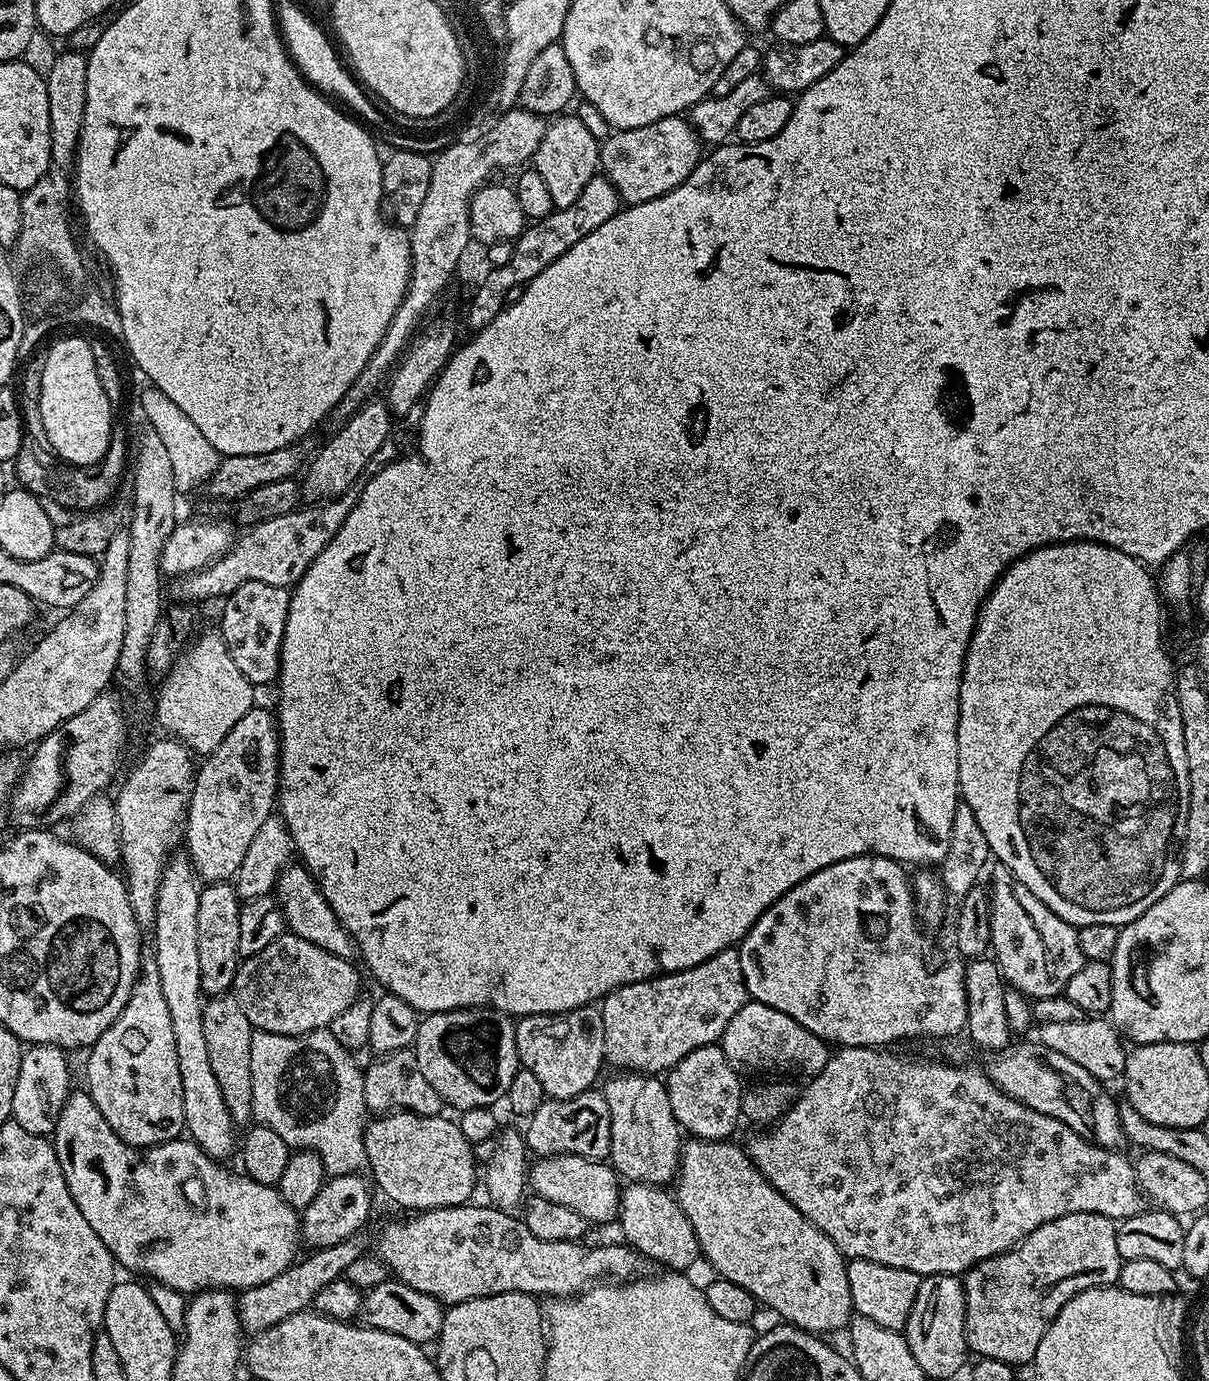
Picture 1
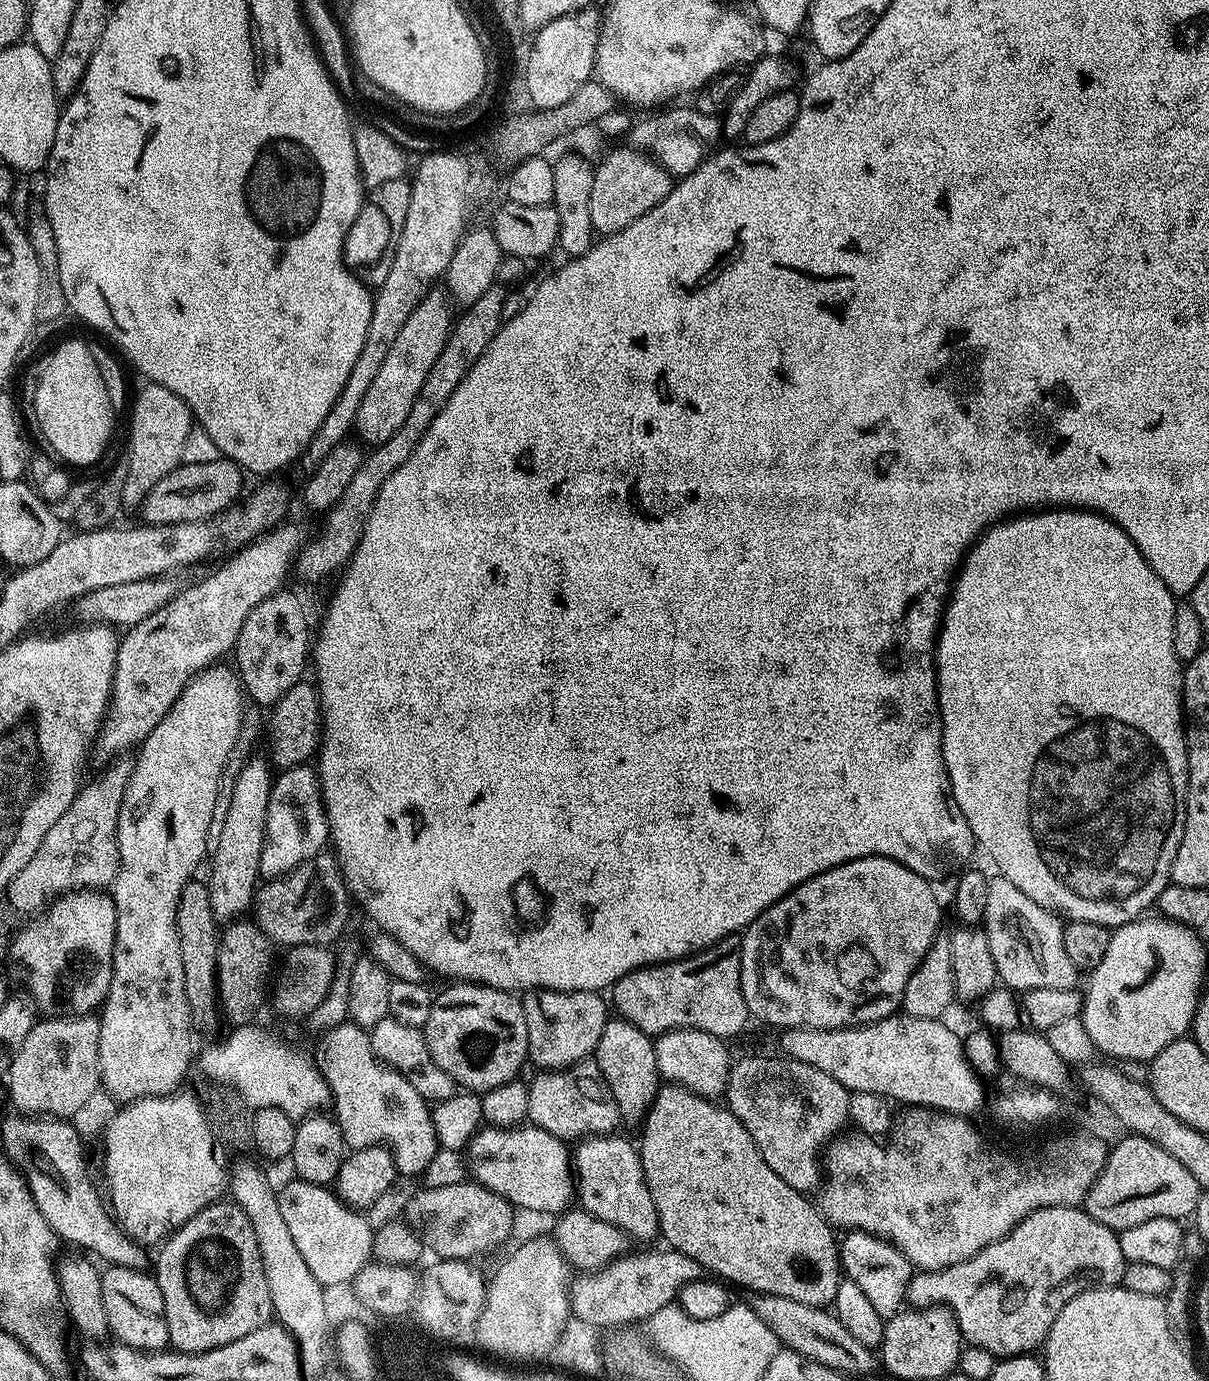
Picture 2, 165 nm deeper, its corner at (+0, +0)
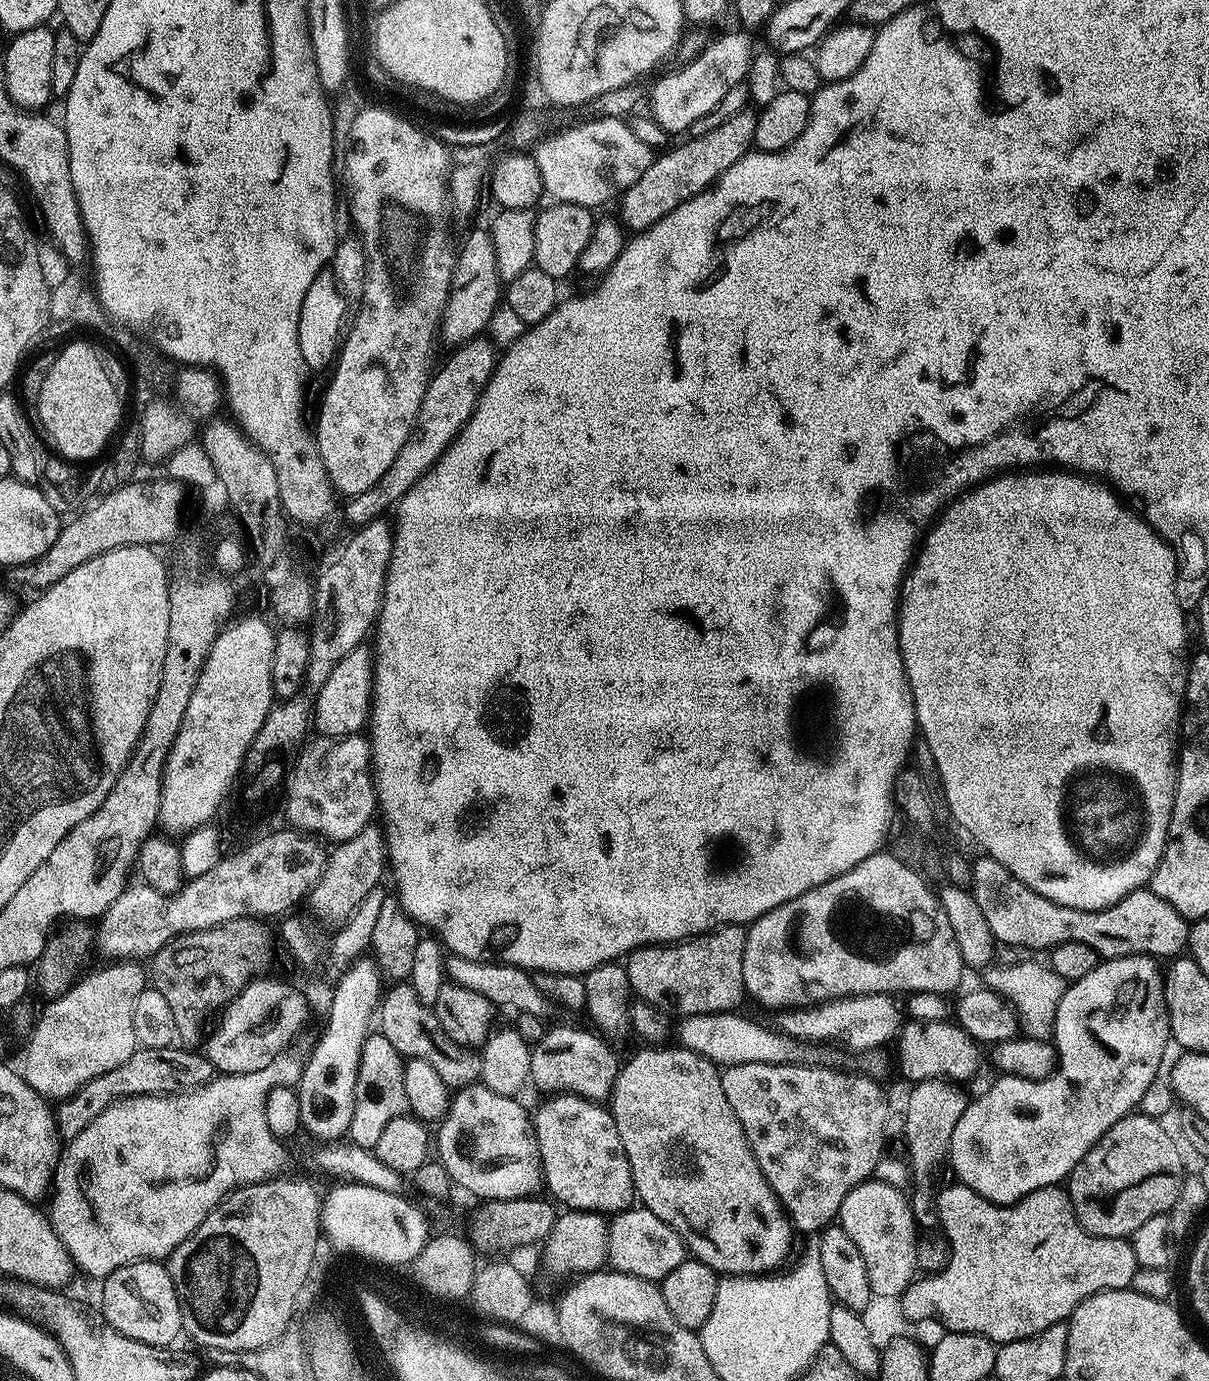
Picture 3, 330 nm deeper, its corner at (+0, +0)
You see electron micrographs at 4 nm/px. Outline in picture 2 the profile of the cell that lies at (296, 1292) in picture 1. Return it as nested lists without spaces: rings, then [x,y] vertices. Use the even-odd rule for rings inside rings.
[[[465,1182],[458,1186],[423,1187],[417,1196],[409,1198],[404,1212],[406,1223],[420,1235],[425,1249],[431,1255],[433,1252],[433,1257],[442,1260],[472,1262],[475,1256],[484,1256],[513,1239],[512,1205],[475,1182]]]

